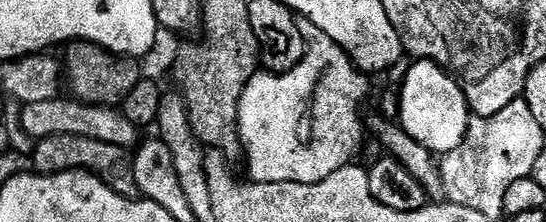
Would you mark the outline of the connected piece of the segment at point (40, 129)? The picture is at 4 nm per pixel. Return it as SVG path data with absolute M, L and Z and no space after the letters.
M59 97L52 101L25 104L21 110L22 131L30 141L61 137L65 133L68 137L92 137L92 141L108 141L108 145L120 145L127 149L137 148L140 142L140 128L132 125L132 121L128 121L118 107L101 107L73 97Z

